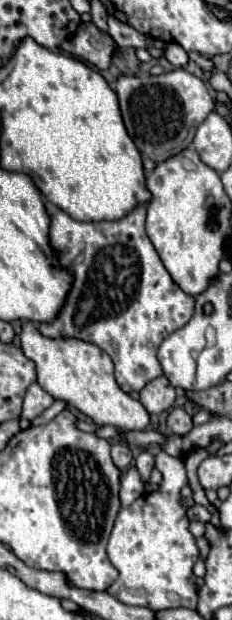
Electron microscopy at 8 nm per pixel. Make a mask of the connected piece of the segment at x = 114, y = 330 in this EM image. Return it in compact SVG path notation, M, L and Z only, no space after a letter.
M138 203L134 211L118 221L98 221L98 223L82 223L72 219L68 213L58 211L50 217L50 245L56 251L56 263L60 269L72 273L74 281L70 293L50 323L40 323L40 333L46 337L78 337L102 347L108 355L112 355L116 381L124 393L140 391L152 379L162 375L162 367L156 359L160 343L184 327L194 315L194 297L184 293L170 277L166 267L162 265L152 241L144 231L146 221L146 205Z

